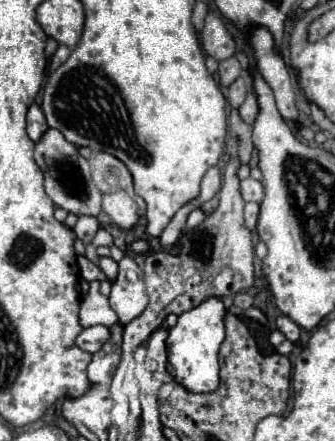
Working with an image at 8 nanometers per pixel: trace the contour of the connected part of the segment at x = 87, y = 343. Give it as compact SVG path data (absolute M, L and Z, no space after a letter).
M91 326L91 328L85 328L79 336L77 336L77 346L85 352L97 352L105 340L109 338L109 330L105 326Z

